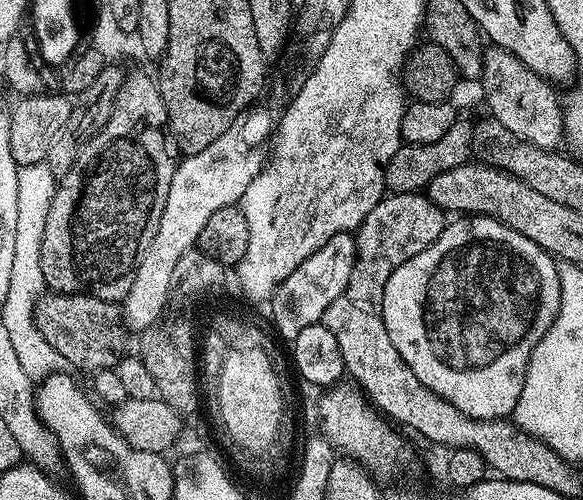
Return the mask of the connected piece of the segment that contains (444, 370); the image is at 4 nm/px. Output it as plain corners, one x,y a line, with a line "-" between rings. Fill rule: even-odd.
470,216
454,220
457,220
454,224
453,221
446,223
439,238
435,238
435,242
431,242
431,246
427,246
427,250
415,254
415,258
411,258
407,262
403,262
403,266
396,268
387,278
387,286
383,290
383,322
387,326
387,334
391,334
391,342
395,342
395,350
399,350
399,358
403,358
403,362
407,362
407,366
411,366
411,374
415,374
415,378
419,378
419,382
423,382
423,386
427,386
427,390
431,390
439,398
447,401
455,410
459,410
473,420
504,420
512,417
515,406
519,402
519,394
523,390
525,381
525,371
535,346
539,346
543,334
547,334
547,330
553,325
559,314
561,305
559,274
557,273
559,264
549,253
544,252
539,246
535,246
535,242
531,242
531,238
523,238
523,234
519,234
491,218

